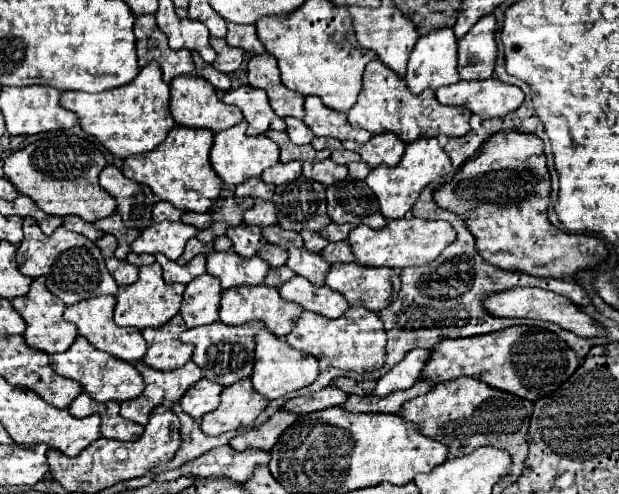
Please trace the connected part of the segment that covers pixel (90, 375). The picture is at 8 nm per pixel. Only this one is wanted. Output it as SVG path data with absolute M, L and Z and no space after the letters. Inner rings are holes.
M77 337L75 343L65 351L65 353L57 353L51 355L49 359L53 371L61 377L79 381L85 389L85 393L89 397L93 397L95 401L127 401L131 397L139 397L143 393L143 377L139 375L139 371L135 369L135 365L125 363L113 355L107 355L105 351L95 349L85 337Z

